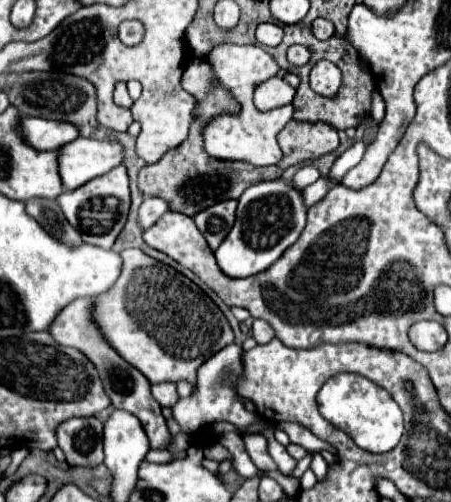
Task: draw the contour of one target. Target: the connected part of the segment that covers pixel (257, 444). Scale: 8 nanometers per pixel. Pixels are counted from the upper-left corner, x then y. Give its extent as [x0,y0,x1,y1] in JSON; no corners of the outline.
[244,434,276,470]

